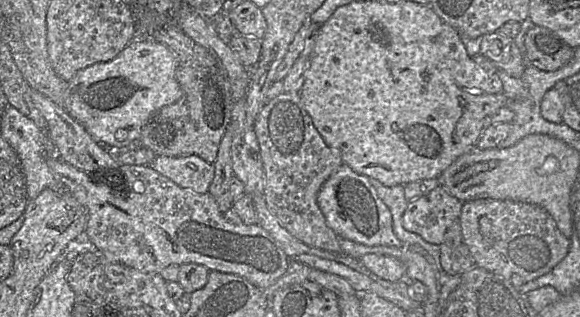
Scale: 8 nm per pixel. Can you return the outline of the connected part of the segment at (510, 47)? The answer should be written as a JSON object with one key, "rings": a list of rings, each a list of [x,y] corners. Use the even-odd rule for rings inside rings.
{"rings":[[[497,32],[487,33],[479,39],[479,54],[508,75],[519,78],[527,67],[523,51],[513,38]]]}

